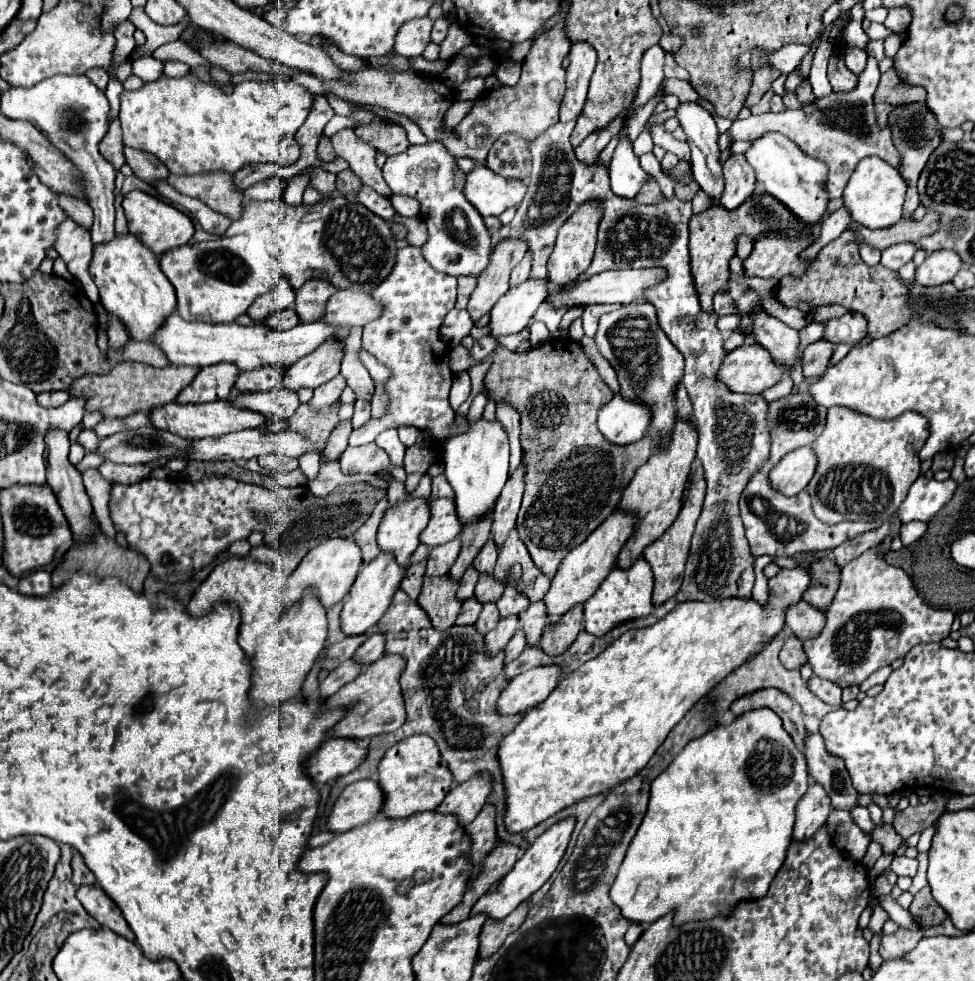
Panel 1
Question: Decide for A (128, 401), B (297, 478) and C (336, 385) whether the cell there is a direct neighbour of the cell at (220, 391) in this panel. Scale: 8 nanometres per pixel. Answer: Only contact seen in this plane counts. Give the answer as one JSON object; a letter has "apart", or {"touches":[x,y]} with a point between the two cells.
{"A":{"touches":[187,385]},"B":"apart","C":"apart"}

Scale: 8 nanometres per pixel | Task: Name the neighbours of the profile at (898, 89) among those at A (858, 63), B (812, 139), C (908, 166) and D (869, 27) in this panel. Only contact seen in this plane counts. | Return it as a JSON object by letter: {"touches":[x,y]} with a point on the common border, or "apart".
{"A":"apart","B":{"touches":[874,104]},"C":{"touches":[903,106]},"D":"apart"}

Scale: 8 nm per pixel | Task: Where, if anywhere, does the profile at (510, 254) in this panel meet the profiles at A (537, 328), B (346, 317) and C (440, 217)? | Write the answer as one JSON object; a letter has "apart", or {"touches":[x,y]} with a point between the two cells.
{"A":"apart","B":"apart","C":{"touches":[488,262]}}

